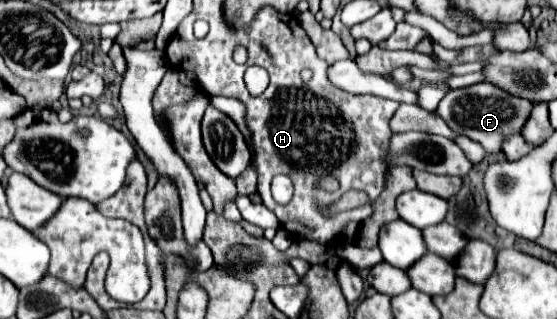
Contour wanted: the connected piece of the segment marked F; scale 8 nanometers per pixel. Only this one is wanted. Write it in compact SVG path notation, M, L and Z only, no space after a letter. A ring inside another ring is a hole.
M479 82L467 88L449 90L437 108L437 114L443 116L457 134L463 134L479 142L489 154L501 154L503 152L501 142L513 134L519 134L527 124L531 112L533 112L531 102L519 96L511 96L489 82Z

